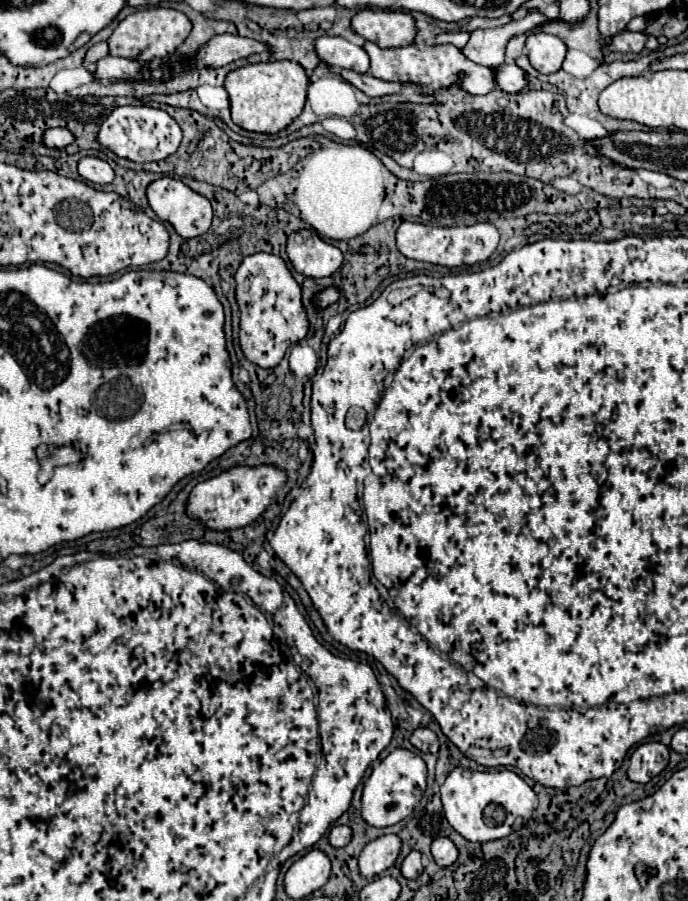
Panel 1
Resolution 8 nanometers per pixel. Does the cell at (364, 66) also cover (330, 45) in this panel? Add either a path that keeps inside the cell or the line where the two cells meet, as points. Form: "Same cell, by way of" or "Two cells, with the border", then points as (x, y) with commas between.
Same cell, by way of (331, 44)

